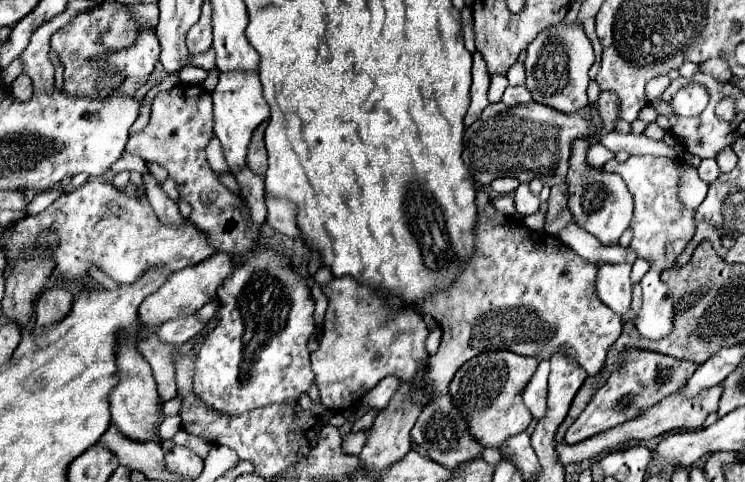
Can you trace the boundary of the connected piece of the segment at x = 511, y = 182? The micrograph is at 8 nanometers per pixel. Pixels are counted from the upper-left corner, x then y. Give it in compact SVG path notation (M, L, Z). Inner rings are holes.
M501 177L493 180L490 184L493 191L500 195L509 194L514 192L519 186L519 182L511 177Z

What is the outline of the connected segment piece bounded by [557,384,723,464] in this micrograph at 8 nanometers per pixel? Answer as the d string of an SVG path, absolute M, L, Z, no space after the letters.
M717 384L715 388L707 388L703 392L699 392L699 396L687 400L685 396L679 396L679 394L673 394L665 400L661 400L659 404L655 404L653 408L649 408L645 414L637 416L635 420L629 420L627 424L621 424L621 426L615 426L611 428L611 432L601 432L599 436L593 436L591 440L583 440L579 444L557 444L557 454L561 458L563 464L571 464L571 462L581 462L581 460L587 460L587 458L595 458L603 452L609 452L611 448L621 448L625 446L627 442L631 440L637 440L637 442L643 442L643 440L651 440L663 432L671 432L671 430L699 430L705 422L705 418L711 414L711 412L717 412L717 404L719 404L719 398L721 398L721 392L723 392L723 384Z

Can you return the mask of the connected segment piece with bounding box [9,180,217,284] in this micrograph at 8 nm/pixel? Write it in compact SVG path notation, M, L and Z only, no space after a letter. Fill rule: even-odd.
M89 180L73 192L63 192L41 214L19 220L9 248L27 248L35 242L35 236L41 230L49 228L55 230L61 240L55 254L55 274L61 278L83 280L87 276L87 268L95 264L115 282L131 284L149 268L169 268L171 272L177 272L187 266L195 266L217 252L209 246L207 236L191 224L191 220L185 220L179 228L163 226L145 196L123 196L115 186L99 180Z

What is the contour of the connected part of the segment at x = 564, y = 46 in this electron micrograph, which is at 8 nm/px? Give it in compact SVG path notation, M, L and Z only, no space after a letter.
M559 22L547 30L543 30L527 48L525 86L533 94L535 102L547 104L559 112L575 112L589 104L587 86L589 86L589 68L593 66L593 48L581 24L565 24Z

